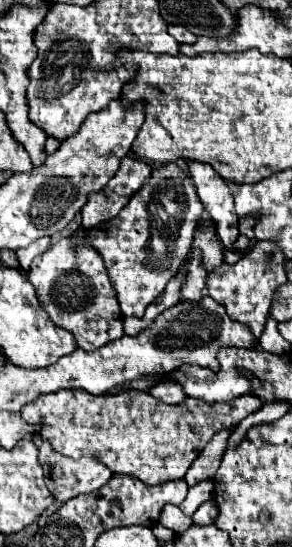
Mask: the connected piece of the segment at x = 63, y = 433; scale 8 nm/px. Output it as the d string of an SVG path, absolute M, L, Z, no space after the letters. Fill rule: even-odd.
M248 371L244 373L252 381L252 391L230 403L206 405L204 401L186 397L184 403L166 405L150 393L139 391L90 395L82 389L60 389L58 393L42 395L26 405L26 409L22 409L22 419L26 423L44 425L40 435L62 455L74 459L94 455L108 465L112 473L132 475L146 485L162 485L172 479L182 479L216 433L238 425L244 417L262 407L262 399L254 393L260 381ZM202 405L206 405L206 411Z

